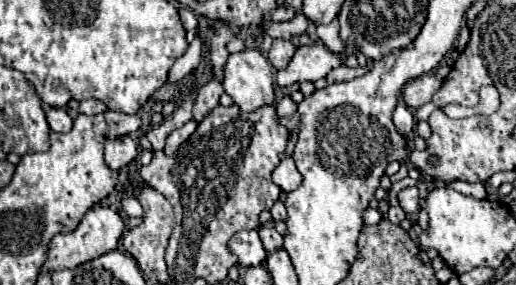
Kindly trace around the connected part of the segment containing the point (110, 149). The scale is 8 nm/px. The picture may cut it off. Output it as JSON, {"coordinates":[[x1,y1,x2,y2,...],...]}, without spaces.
{"coordinates":[[130,136,116,138,114,142,106,142,106,148,104,148,106,164,112,170,120,170,128,162,132,162,136,158,136,154,138,154,138,142,132,140]]}

